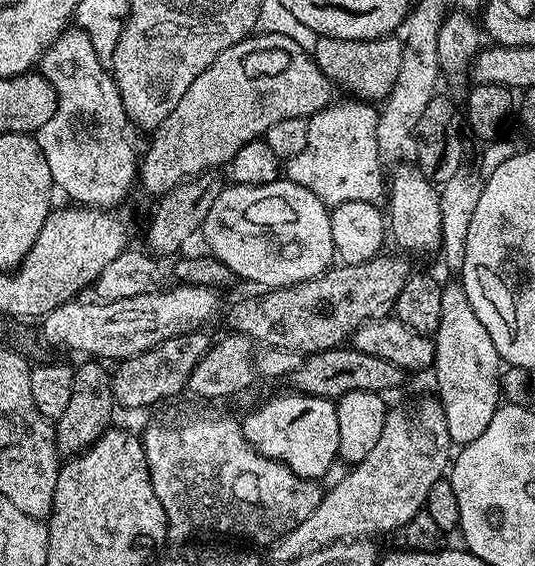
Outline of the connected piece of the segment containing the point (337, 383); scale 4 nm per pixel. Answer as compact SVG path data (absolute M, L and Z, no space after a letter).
M339 347L309 354L302 365L296 367L296 371L289 375L288 381L294 384L291 386L297 392L307 393L309 397L337 399L348 391L385 394L386 389L396 388L401 383L402 377L404 377L403 370L376 355L364 355L364 351L353 347Z

